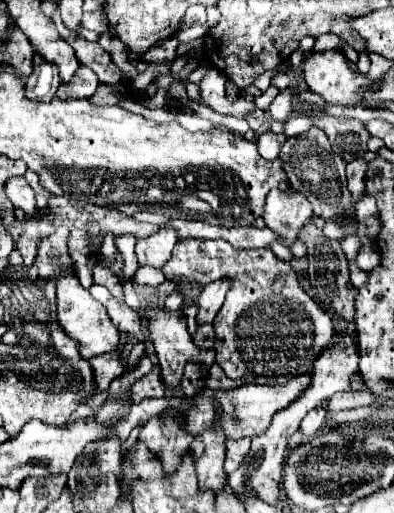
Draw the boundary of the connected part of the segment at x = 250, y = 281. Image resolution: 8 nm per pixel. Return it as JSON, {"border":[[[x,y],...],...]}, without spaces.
{"border":[[[186,239],[178,241],[178,245],[192,247],[186,251],[186,261],[178,267],[178,279],[208,285],[220,279],[232,279],[232,291],[226,295],[218,317],[214,319],[216,331],[216,361],[224,369],[224,373],[238,383],[274,383],[280,377],[290,379],[298,373],[312,371],[316,355],[298,355],[298,351],[322,351],[334,337],[334,321],[332,317],[302,289],[296,271],[290,263],[284,263],[274,257],[270,249],[234,249],[228,241],[204,241],[204,239]]]}

